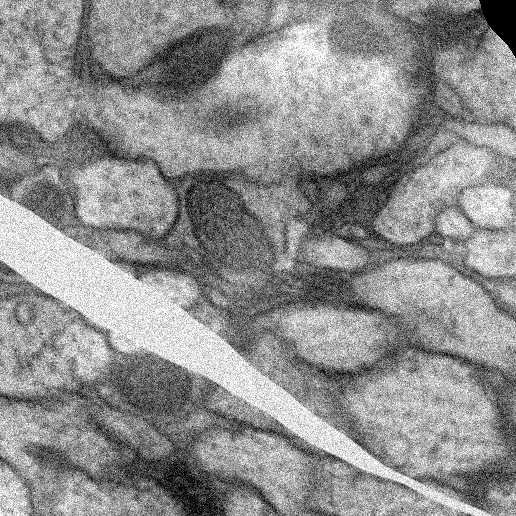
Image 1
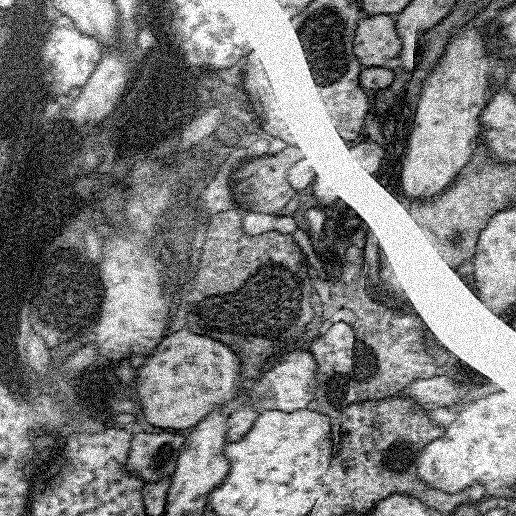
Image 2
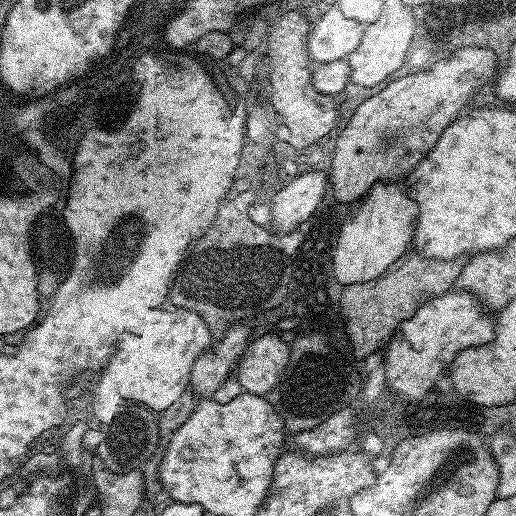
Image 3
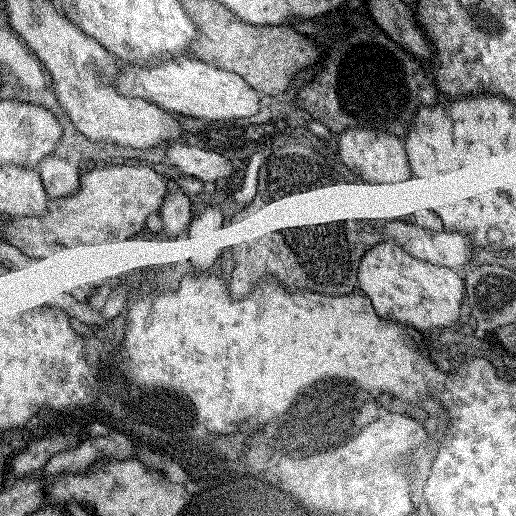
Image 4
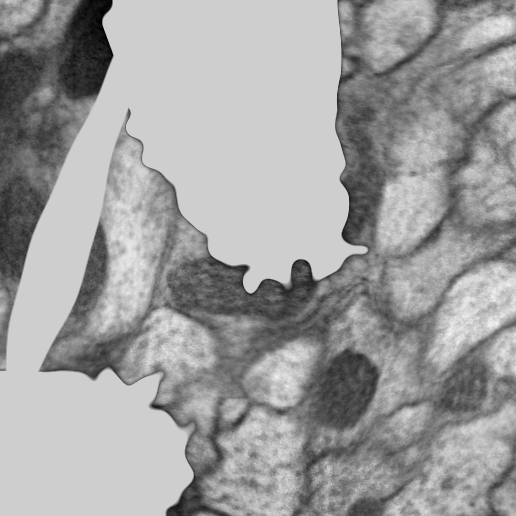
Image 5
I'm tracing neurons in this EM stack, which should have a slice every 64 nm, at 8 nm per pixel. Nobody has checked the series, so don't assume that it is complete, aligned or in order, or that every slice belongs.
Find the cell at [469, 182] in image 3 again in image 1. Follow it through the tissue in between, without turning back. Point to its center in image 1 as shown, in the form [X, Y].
[434, 419]

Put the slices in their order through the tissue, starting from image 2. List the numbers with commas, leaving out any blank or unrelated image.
2, 5, 4, 1, 3

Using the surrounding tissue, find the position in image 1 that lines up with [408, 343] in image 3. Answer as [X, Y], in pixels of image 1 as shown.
[234, 437]

